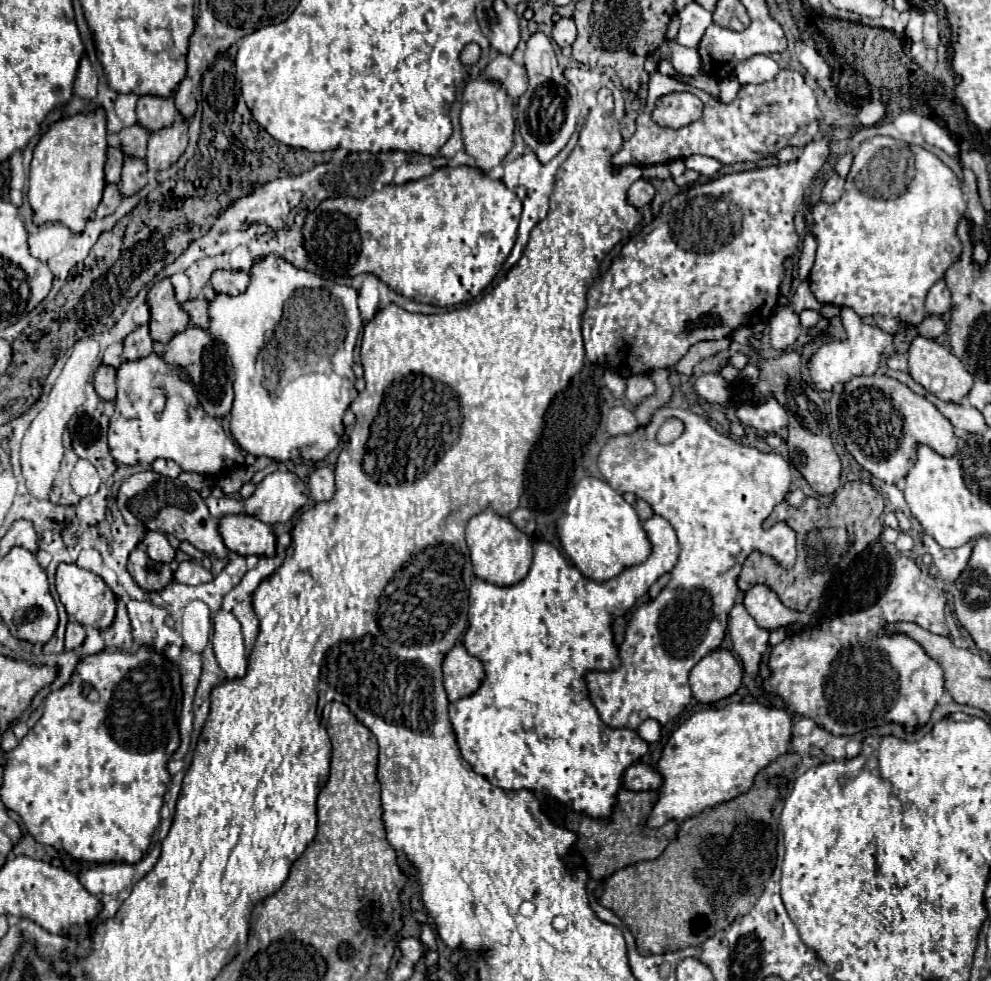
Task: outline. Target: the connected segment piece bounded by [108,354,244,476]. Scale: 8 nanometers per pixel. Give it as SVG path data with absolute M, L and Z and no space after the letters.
M156 354L136 362L124 362L116 374L116 412L110 418L108 446L110 454L122 464L152 464L156 458L174 460L186 472L208 476L224 474L226 470L244 464L244 454L230 440L216 418L208 418L202 406L184 406L180 414L164 410L162 400L156 398L156 376L166 374L166 364Z

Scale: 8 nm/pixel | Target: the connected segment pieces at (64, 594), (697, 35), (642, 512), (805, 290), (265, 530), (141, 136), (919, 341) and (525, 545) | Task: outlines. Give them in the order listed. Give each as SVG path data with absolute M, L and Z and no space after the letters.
M60 564L56 570L56 590L66 612L84 628L92 626L96 630L106 630L112 626L116 614L116 598L100 576L92 574L90 570L78 568L76 564Z
M690 2L684 6L684 10L678 12L680 16L680 32L678 32L678 42L690 48L696 48L704 30L712 24L712 14L704 10L700 4Z
M626 494L626 498L628 498L628 502L632 502L632 506L634 506L634 510L638 512L638 516L640 516L640 520L644 522L644 520L648 520L654 512L652 512L652 508L650 508L650 504L646 502L646 500L642 500L642 498L636 498L636 496L628 496Z
M804 280L798 288L796 288L796 292L794 292L794 296L792 298L788 298L786 302L780 302L778 304L778 308L782 308L782 306L790 306L796 314L800 312L800 310L804 310L804 308L812 308L812 310L820 310L820 302L814 298L814 294L810 292L810 288L808 288L808 282Z
M232 514L220 520L220 534L228 550L240 556L274 556L276 534L272 526L248 514Z
M134 124L130 128L122 128L118 132L118 138L120 138L120 148L126 156L132 156L132 158L144 158L146 154L146 142L148 142L148 132Z
M918 336L908 350L908 366L910 366L910 376L930 394L934 394L936 398L944 400L944 402L954 402L954 404L962 404L962 400L966 398L966 394L972 388L972 376L968 374L968 370L962 366L962 362L944 346L936 344L934 340L922 338Z
M486 508L484 512L470 518L466 526L466 542L470 548L470 558L474 566L474 574L490 584L496 586L514 586L516 582L524 580L528 576L530 564L532 564L532 542L530 538L520 532L508 518L502 518L494 514L492 508Z

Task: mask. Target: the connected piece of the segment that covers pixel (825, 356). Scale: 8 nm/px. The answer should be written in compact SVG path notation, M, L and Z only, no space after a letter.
M862 326L858 336L840 340L840 342L826 342L818 348L818 352L810 360L810 376L814 388L819 391L834 391L839 394L852 376L870 376L880 368L880 358L892 356L894 344L892 336L882 332L876 326Z

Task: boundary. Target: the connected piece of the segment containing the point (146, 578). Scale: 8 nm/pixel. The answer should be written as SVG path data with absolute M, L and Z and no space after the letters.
M138 544L136 550L130 554L128 572L134 578L134 582L146 592L160 592L174 580L172 564L150 560L144 544Z

